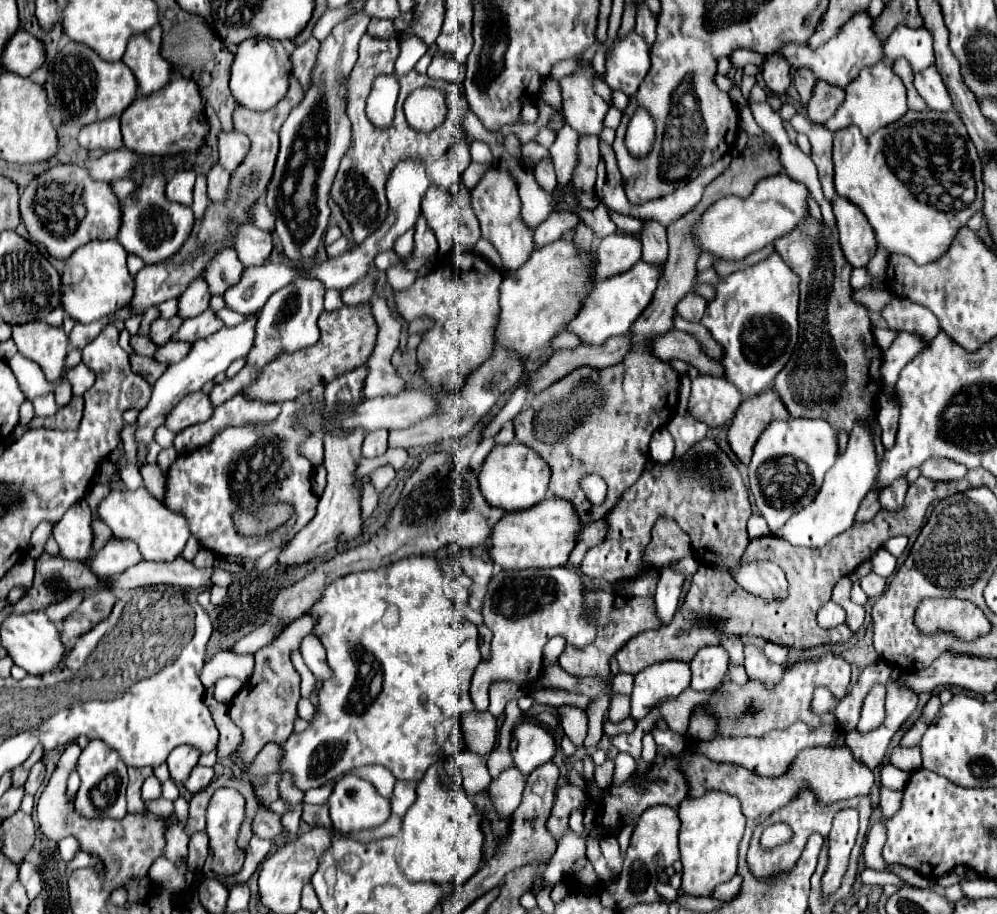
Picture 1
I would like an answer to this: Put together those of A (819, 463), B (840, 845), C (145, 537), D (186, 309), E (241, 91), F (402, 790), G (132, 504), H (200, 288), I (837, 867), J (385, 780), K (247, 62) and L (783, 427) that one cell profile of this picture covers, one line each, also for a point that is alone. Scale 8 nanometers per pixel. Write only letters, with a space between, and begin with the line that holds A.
A L
B I
C G
D H
E K
F
J

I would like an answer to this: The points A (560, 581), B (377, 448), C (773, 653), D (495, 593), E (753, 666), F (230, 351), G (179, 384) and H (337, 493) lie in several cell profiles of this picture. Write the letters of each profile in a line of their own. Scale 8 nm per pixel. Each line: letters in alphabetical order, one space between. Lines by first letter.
A D
B
C
E
F G
H

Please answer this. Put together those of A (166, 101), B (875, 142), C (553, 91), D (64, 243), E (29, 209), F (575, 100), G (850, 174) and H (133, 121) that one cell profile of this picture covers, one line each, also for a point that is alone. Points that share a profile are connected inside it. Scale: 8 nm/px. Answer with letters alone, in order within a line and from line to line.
A H
B G
C
D E
F

